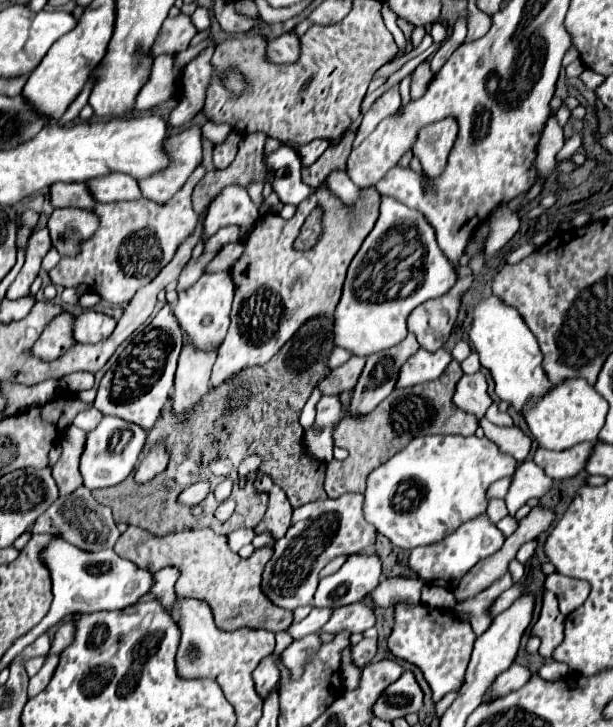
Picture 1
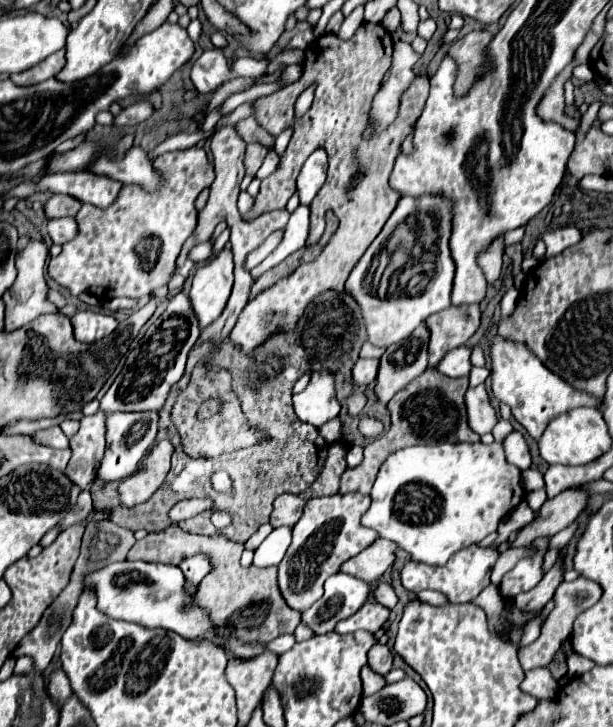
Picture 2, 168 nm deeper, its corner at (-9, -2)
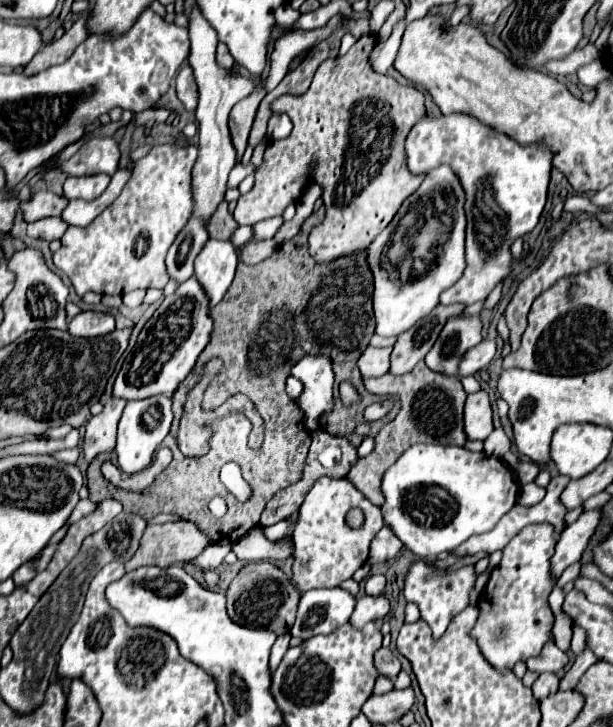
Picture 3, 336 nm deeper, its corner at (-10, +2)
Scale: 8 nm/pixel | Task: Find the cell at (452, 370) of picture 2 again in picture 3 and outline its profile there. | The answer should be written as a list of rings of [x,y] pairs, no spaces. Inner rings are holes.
[[[495,340],[479,342],[475,348],[471,348],[471,352],[467,352],[467,356],[463,356],[463,364],[459,364],[459,374],[471,376],[471,374],[479,372],[495,358],[495,352],[497,352]]]

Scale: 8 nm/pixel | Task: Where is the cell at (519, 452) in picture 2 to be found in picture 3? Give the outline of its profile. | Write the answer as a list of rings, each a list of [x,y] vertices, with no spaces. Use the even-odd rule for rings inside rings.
[[[519,462],[519,468],[515,470],[515,476],[517,476],[517,482],[519,484],[529,484],[537,478],[539,474],[539,466],[533,466],[531,462]]]

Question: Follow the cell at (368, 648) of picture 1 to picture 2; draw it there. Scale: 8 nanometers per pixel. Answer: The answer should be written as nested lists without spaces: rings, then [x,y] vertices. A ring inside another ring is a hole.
[[[376,642],[376,644],[370,648],[370,652],[368,652],[368,666],[370,666],[374,672],[382,674],[382,676],[384,676],[386,672],[390,672],[390,668],[392,668],[392,654],[390,654],[390,650],[388,650],[386,644]]]

